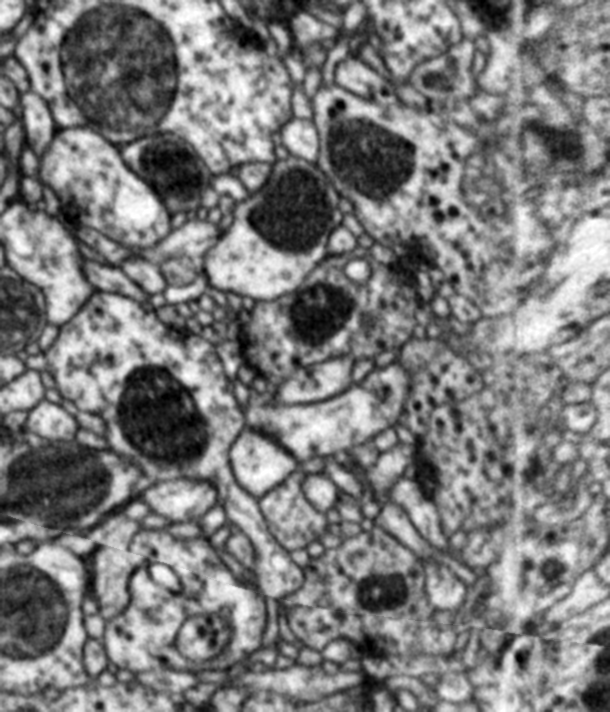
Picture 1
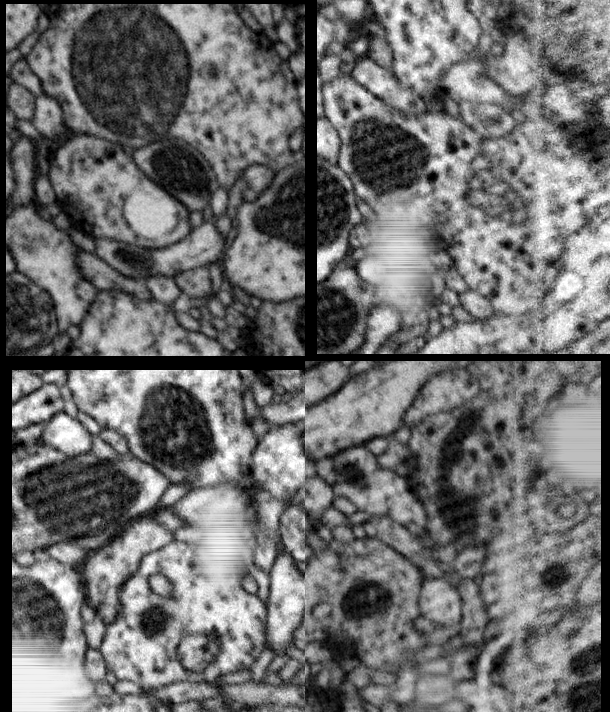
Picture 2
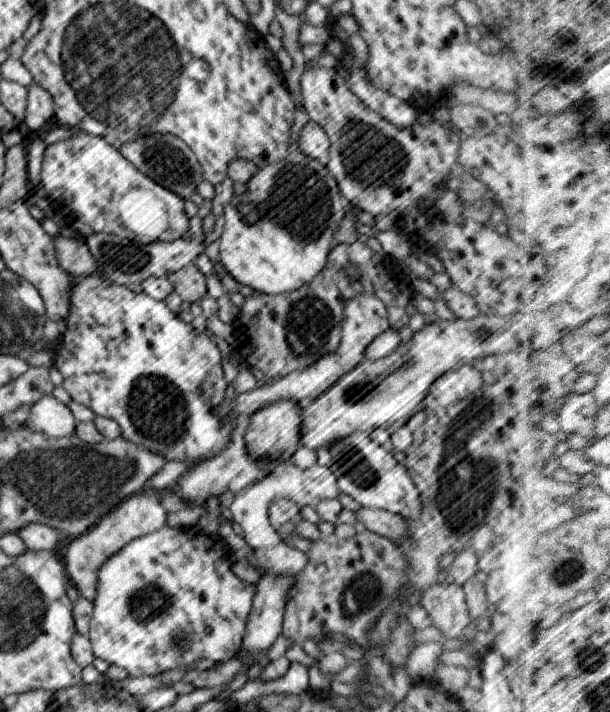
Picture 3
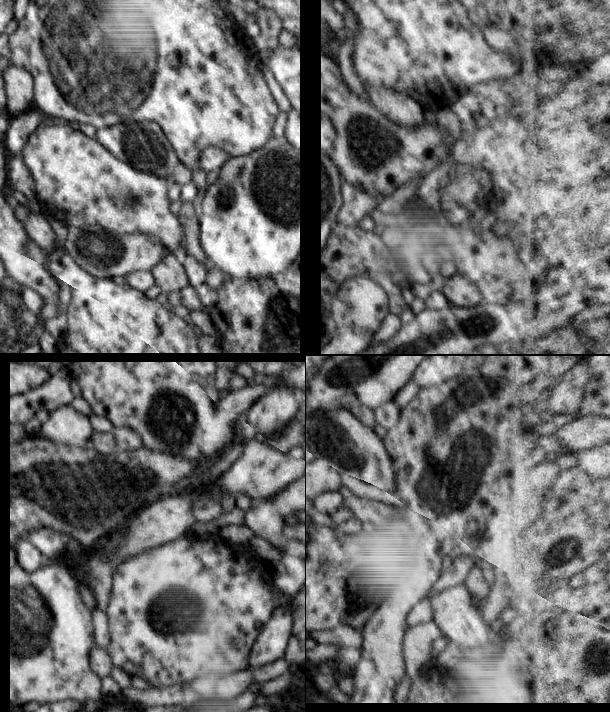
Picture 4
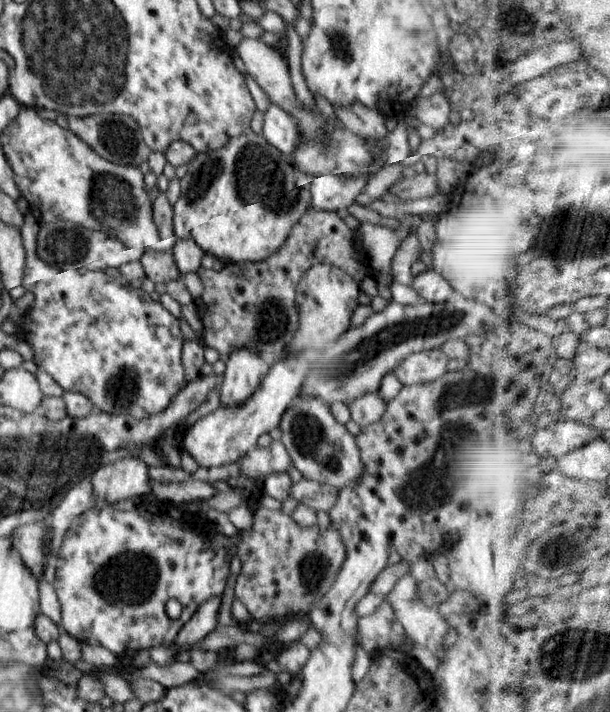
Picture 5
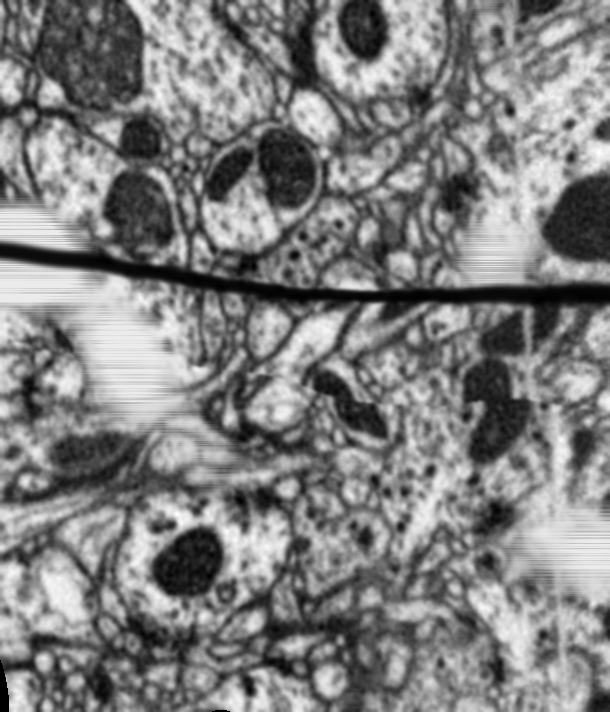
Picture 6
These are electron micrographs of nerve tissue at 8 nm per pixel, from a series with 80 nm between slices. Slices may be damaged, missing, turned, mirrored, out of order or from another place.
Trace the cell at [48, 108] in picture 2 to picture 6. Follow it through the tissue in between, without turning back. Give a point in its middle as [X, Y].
[10, 78]

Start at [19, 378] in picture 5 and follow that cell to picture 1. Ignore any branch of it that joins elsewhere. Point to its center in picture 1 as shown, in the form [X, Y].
[48, 420]

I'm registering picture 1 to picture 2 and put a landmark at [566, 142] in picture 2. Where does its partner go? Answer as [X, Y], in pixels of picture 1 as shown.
[545, 142]

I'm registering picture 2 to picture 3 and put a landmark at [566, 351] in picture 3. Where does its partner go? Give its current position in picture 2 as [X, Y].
[577, 349]

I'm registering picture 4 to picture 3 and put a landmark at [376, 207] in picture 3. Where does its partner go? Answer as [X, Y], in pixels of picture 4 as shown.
[380, 198]

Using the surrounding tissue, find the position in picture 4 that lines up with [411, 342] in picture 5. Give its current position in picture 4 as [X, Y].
[440, 346]

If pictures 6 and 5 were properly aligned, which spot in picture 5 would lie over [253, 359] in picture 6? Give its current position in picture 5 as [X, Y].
[223, 392]

